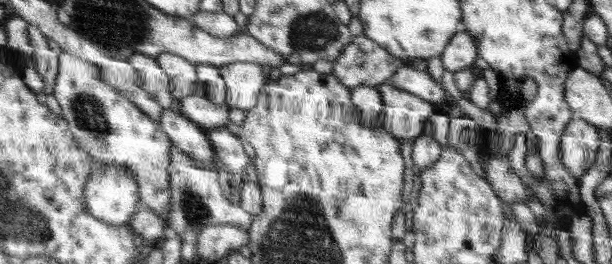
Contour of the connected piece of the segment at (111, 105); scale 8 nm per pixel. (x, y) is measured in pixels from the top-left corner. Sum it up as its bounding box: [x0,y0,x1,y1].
[53,53,173,223]

